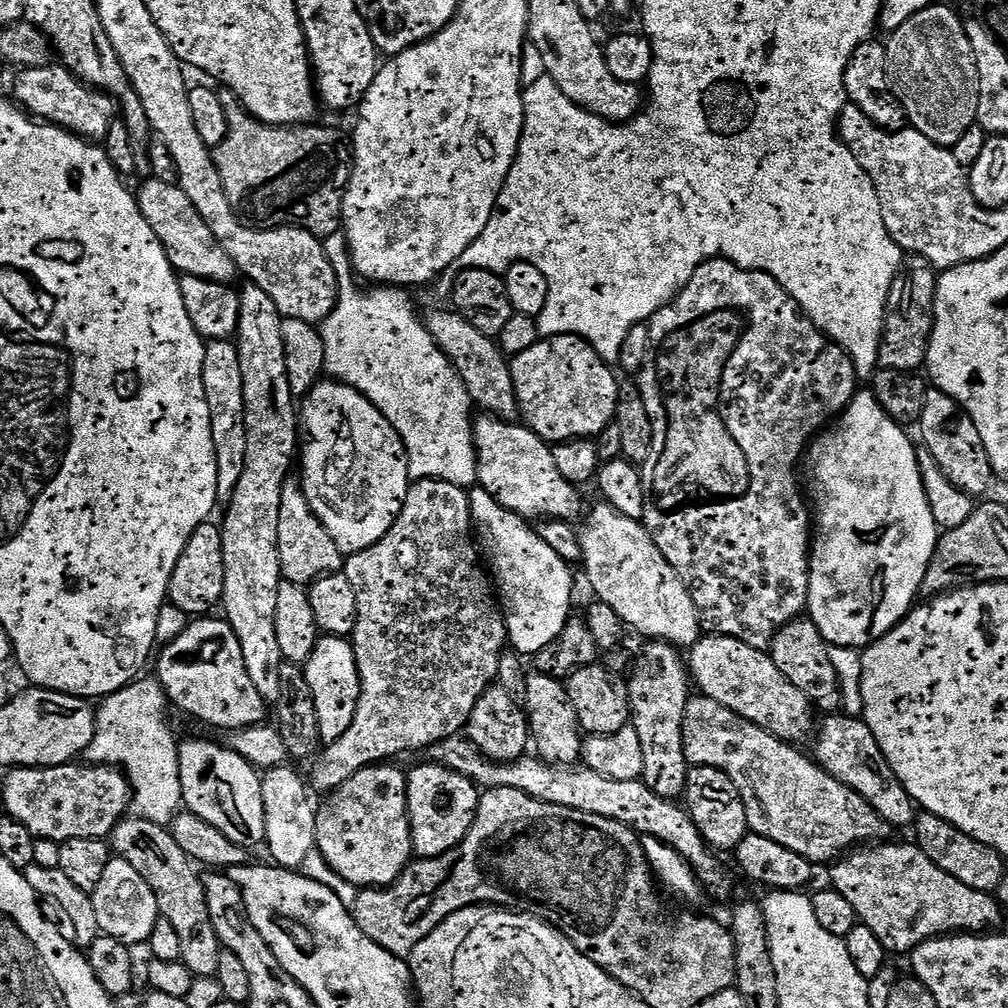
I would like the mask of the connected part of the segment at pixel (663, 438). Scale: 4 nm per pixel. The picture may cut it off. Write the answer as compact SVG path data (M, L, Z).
M719 258L708 260L704 264L698 266L698 270L690 278L690 282L676 295L673 300L660 308L645 323L634 326L630 330L630 334L624 343L624 349L620 355L620 364L629 372L631 383L635 384L637 390L642 394L642 402L646 402L646 410L652 412L652 425L654 426L654 446L650 450L650 458L642 466L642 475L644 478L644 490L648 493L646 498L646 510L644 511L643 525L647 528L648 533L652 536L652 541L659 546L662 554L666 558L666 562L670 562L670 566L674 566L674 570L682 578L682 582L690 589L692 597L695 600L695 606L700 615L700 623L709 633L717 636L729 636L735 640L746 642L746 646L754 646L765 650L771 649L772 639L778 635L780 629L786 627L790 621L805 615L808 606L808 569L810 567L810 512L804 508L804 496L800 493L800 480L796 477L796 463L801 463L802 457L805 455L806 449L809 447L810 441L827 425L829 422L835 421L841 411L852 403L852 397L858 391L858 377L856 375L856 367L854 362L846 354L846 350L842 350L842 346L833 344L809 316L800 309L800 303L785 290L775 278L768 272L755 272L749 268L738 266L729 260L721 260Z

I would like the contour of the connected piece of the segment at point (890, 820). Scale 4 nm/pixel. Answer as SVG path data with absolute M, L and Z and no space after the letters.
M832 714L827 717L824 725L819 725L820 741L816 744L814 759L820 767L826 769L838 782L853 788L870 806L874 806L876 813L884 820L885 825L904 828L913 823L918 815L917 805L912 796L904 789L898 774L886 762L886 754L878 746L878 738L870 730L870 726L862 718Z

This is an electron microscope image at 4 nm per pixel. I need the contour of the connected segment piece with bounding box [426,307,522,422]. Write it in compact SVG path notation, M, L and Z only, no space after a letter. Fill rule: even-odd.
M445 308L426 316L428 332L458 370L466 390L472 396L473 405L477 409L484 408L480 410L497 420L519 421L522 415L509 357L504 355L493 337L482 334L482 330L474 330L474 326L470 326L470 322L466 322L459 312Z

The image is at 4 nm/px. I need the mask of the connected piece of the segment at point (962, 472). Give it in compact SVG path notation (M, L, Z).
M935 386L929 387L918 431L919 439L928 447L930 454L934 454L938 466L942 466L946 478L950 478L954 486L958 486L973 498L984 498L980 496L987 492L989 495L994 484L992 463L986 454L986 446L982 446L978 426L974 426L974 422L965 414L958 401Z

